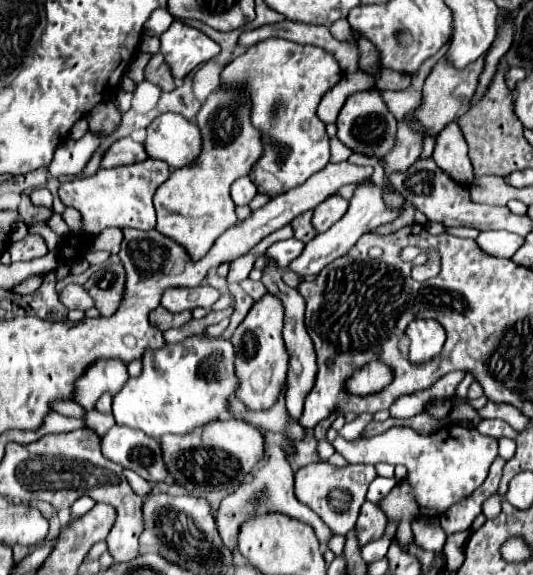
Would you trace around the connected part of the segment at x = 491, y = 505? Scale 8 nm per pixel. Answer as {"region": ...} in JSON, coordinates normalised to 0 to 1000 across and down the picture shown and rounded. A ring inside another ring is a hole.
{"region":[[[929,856],[921,866],[910,870],[910,877],[906,877],[906,894],[910,894],[914,901],[929,901],[929,897],[940,890],[940,873],[944,873],[944,863],[936,863],[936,859]]]}

